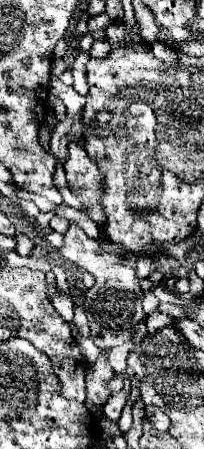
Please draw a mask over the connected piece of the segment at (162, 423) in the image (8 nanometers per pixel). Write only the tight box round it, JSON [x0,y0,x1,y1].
[146,405,170,431]

